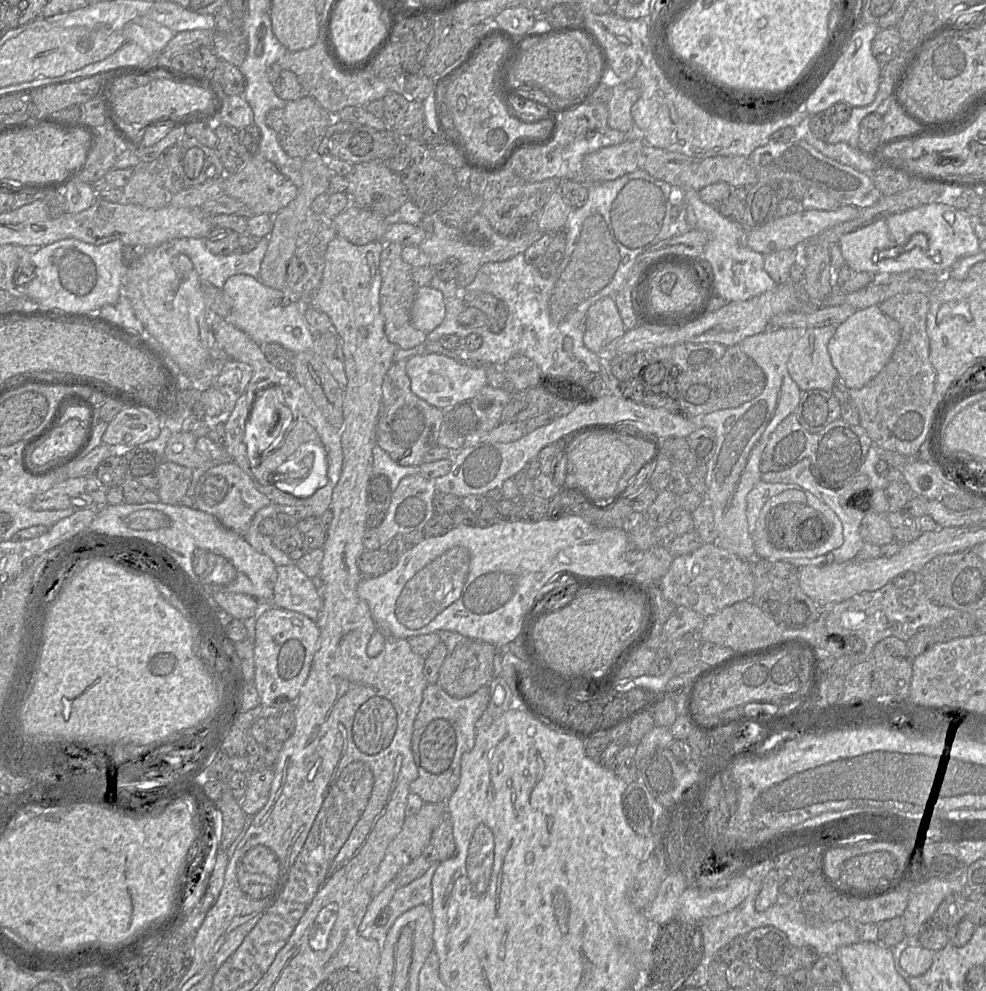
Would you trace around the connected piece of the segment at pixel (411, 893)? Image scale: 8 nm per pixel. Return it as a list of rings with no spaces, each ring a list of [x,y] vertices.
[[[431,862],[430,868],[427,870],[427,872],[420,878],[414,880],[410,884],[406,886],[399,887],[389,906],[387,909],[387,912],[389,914],[388,920],[386,921],[385,925],[381,928],[376,927],[376,922],[374,923],[374,936],[364,936],[364,937],[376,937],[376,938],[382,938],[388,930],[391,928],[391,926],[395,923],[395,921],[405,912],[408,910],[419,906],[419,905],[426,905],[431,906],[432,900],[433,900],[433,892],[432,892],[432,879],[435,874],[435,871],[437,870],[439,864],[441,862]]]

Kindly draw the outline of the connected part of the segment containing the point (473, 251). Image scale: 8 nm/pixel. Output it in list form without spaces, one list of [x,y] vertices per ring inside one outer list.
[[[432,213],[424,215],[419,225],[425,232],[425,238],[419,247],[428,256],[429,266],[435,267],[449,257],[455,257],[459,261],[455,282],[460,289],[464,289],[472,283],[483,264],[505,261],[519,253],[524,253],[544,234],[540,230],[536,230],[520,237],[506,238],[497,233],[481,213],[477,213],[460,226],[449,226],[439,220],[438,213]]]

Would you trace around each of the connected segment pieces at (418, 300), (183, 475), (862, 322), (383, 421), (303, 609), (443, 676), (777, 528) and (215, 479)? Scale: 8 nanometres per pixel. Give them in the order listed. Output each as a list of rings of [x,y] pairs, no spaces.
[[[432,286],[416,289],[411,312],[413,326],[425,333],[435,329],[445,317],[445,297]]]
[[[163,461],[158,470],[159,501],[165,504],[181,503],[191,483],[192,472],[193,470],[188,467]]]
[[[879,305],[858,309],[836,327],[828,352],[839,378],[848,389],[859,389],[876,377],[892,357],[901,337],[900,324],[884,314]]]
[[[407,359],[394,361],[382,383],[382,401],[377,423],[377,445],[397,464],[419,466],[425,453],[437,444],[441,425],[446,419],[444,410],[428,404],[416,396],[406,373]]]
[[[296,563],[276,565],[276,581],[270,603],[318,621],[323,607],[319,579],[306,576]]]
[[[484,641],[460,643],[443,662],[438,685],[456,698],[471,696],[493,677],[496,646]]]
[[[782,503],[768,514],[768,541],[777,549],[812,550],[824,545],[831,534],[826,517],[807,503]]]
[[[230,461],[214,465],[200,477],[192,496],[191,508],[214,516],[224,527],[244,537],[254,515],[270,503],[270,499],[254,486],[239,465]]]

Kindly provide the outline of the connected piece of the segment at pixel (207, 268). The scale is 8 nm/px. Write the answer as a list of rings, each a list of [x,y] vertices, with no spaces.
[[[268,236],[259,239],[257,246],[252,251],[243,254],[213,254],[207,249],[203,238],[174,239],[159,247],[177,250],[187,255],[201,280],[223,289],[226,280],[233,275],[245,274],[258,279],[267,246]]]

